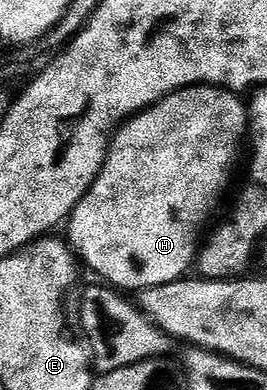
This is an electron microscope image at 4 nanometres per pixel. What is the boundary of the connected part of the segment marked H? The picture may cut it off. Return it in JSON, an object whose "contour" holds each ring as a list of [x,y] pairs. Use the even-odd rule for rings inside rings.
{"contour":[[[199,84],[197,88],[182,88],[171,96],[164,97],[160,102],[151,104],[144,111],[131,116],[115,131],[110,148],[106,152],[106,161],[96,178],[96,182],[84,194],[84,198],[70,213],[68,229],[68,243],[74,249],[79,261],[86,264],[98,276],[103,276],[107,285],[130,294],[143,292],[152,286],[164,286],[168,282],[176,282],[187,275],[189,268],[193,269],[196,257],[200,251],[200,237],[203,235],[202,227],[210,220],[210,215],[218,208],[218,196],[226,192],[230,179],[234,176],[234,167],[238,164],[238,151],[248,140],[248,104],[239,93],[230,92],[226,88],[215,88],[208,84]]]}

